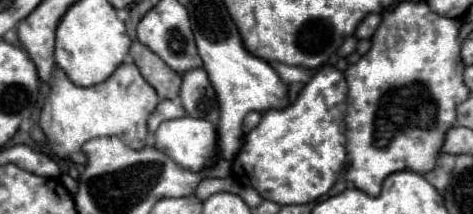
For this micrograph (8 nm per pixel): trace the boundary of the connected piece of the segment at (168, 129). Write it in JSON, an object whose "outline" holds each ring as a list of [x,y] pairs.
{"outline":[[[191,116],[167,120],[153,134],[153,146],[173,156],[181,168],[199,172],[217,158],[217,128],[209,120]]]}

